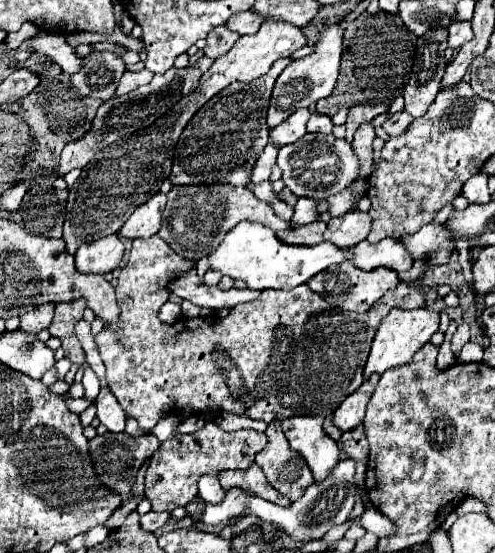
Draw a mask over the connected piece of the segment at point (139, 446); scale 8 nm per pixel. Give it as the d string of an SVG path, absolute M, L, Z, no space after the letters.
M104 433L104 435L98 435L98 437L90 439L90 453L92 453L94 469L100 477L100 481L104 481L104 485L108 485L110 489L116 489L116 493L120 493L124 499L130 497L130 489L136 481L138 469L144 465L144 461L158 447L160 447L160 441L152 433L150 435L140 435L140 437L130 437L126 433L120 433L120 435Z

